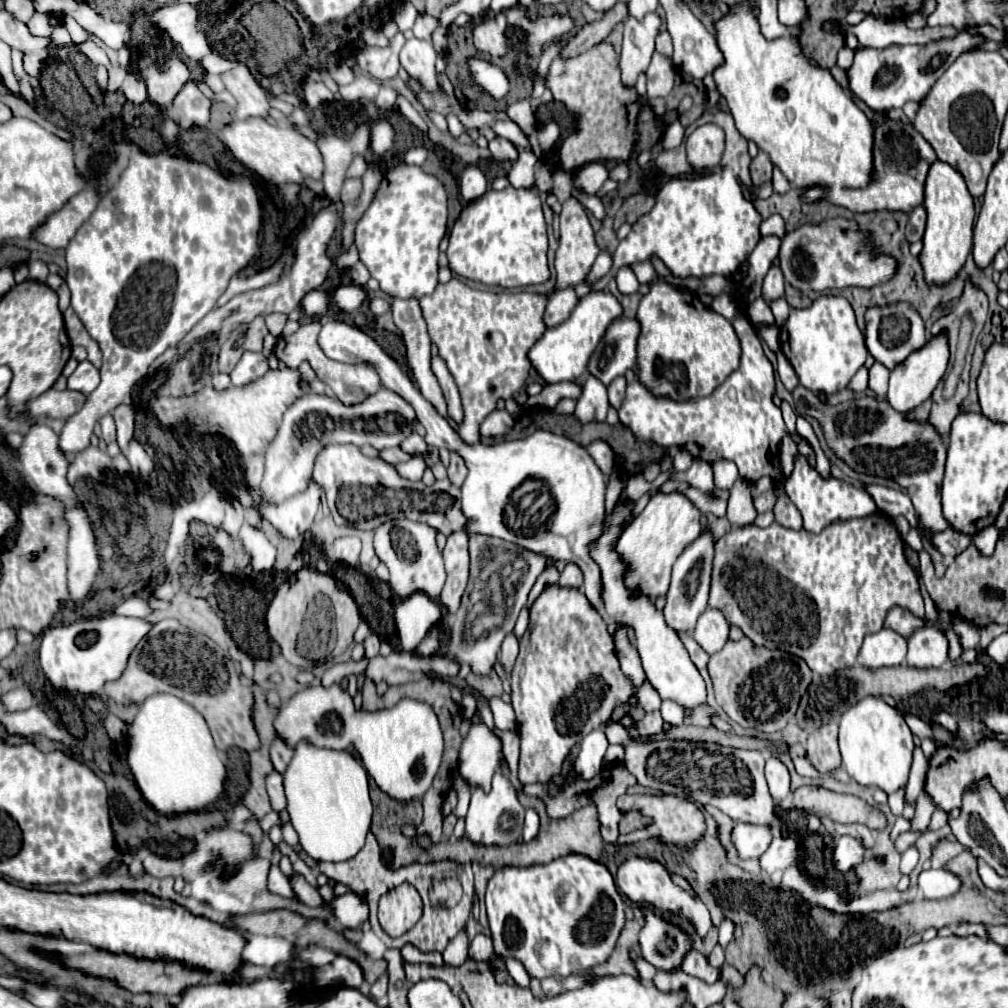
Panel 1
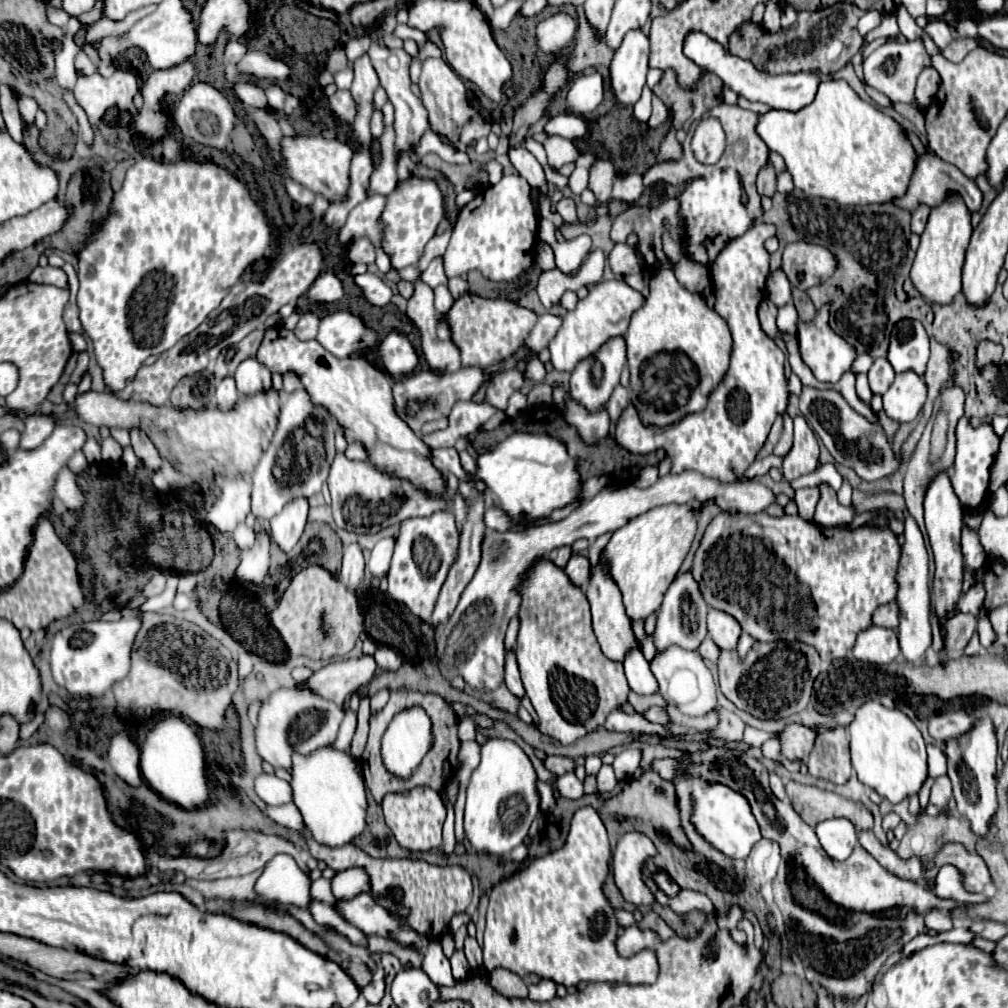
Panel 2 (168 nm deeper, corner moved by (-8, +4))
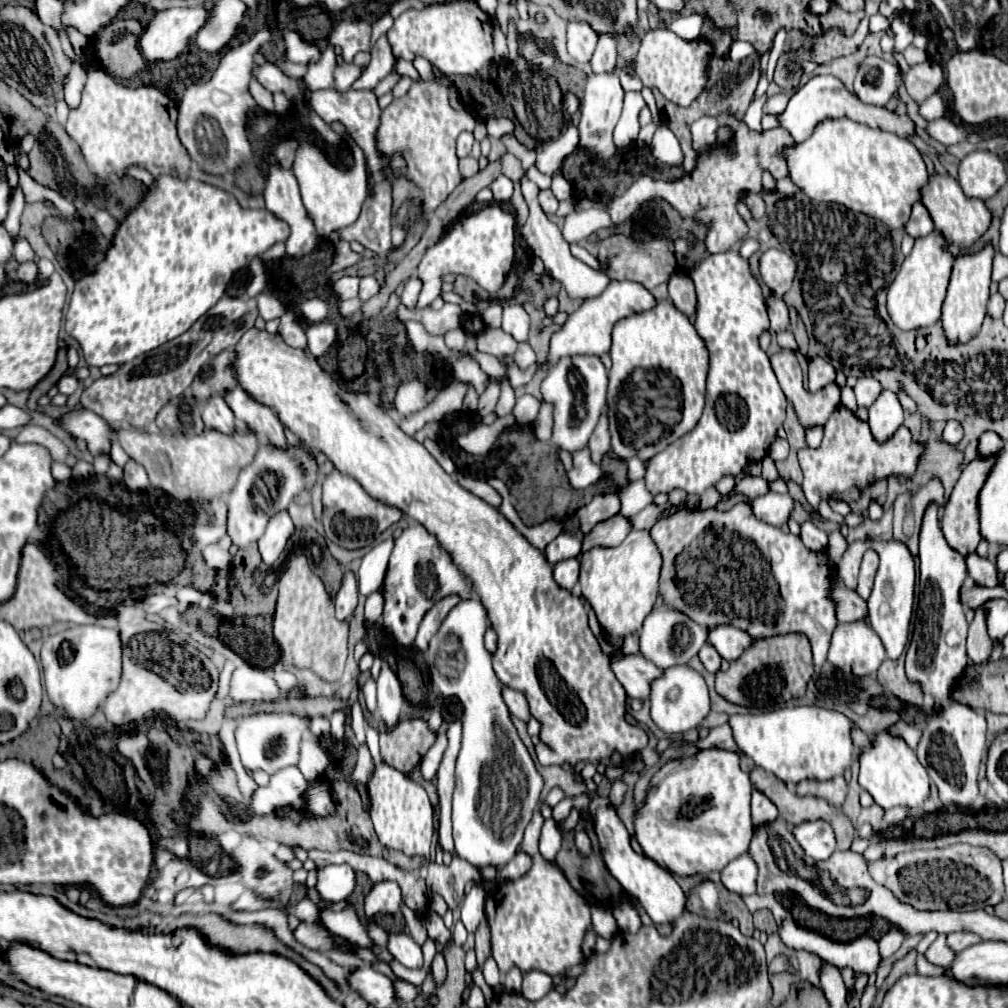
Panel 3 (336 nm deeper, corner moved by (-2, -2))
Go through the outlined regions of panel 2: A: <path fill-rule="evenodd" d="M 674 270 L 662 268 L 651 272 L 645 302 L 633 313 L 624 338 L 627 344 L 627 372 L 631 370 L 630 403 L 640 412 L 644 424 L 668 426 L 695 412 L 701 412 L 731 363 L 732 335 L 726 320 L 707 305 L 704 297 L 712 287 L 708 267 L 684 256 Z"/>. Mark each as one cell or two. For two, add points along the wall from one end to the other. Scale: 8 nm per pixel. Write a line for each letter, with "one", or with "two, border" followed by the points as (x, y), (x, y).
A: two, border (674, 270), (675, 277), (683, 285), (693, 291), (700, 292), (704, 296)

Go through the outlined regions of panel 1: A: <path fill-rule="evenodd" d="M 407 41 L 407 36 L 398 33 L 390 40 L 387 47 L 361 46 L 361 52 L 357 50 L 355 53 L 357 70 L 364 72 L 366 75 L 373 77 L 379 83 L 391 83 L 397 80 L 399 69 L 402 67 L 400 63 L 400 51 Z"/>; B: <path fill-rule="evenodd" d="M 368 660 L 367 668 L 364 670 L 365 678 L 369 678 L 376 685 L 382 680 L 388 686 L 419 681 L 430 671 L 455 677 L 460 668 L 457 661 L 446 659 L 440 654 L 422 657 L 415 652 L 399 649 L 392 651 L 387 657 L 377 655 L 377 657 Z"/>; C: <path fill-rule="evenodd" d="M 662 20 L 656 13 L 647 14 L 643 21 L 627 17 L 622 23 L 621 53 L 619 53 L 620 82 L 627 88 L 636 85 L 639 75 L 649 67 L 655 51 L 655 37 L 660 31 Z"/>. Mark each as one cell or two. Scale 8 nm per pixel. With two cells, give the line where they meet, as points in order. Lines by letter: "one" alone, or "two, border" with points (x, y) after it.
A: one
B: one
C: one

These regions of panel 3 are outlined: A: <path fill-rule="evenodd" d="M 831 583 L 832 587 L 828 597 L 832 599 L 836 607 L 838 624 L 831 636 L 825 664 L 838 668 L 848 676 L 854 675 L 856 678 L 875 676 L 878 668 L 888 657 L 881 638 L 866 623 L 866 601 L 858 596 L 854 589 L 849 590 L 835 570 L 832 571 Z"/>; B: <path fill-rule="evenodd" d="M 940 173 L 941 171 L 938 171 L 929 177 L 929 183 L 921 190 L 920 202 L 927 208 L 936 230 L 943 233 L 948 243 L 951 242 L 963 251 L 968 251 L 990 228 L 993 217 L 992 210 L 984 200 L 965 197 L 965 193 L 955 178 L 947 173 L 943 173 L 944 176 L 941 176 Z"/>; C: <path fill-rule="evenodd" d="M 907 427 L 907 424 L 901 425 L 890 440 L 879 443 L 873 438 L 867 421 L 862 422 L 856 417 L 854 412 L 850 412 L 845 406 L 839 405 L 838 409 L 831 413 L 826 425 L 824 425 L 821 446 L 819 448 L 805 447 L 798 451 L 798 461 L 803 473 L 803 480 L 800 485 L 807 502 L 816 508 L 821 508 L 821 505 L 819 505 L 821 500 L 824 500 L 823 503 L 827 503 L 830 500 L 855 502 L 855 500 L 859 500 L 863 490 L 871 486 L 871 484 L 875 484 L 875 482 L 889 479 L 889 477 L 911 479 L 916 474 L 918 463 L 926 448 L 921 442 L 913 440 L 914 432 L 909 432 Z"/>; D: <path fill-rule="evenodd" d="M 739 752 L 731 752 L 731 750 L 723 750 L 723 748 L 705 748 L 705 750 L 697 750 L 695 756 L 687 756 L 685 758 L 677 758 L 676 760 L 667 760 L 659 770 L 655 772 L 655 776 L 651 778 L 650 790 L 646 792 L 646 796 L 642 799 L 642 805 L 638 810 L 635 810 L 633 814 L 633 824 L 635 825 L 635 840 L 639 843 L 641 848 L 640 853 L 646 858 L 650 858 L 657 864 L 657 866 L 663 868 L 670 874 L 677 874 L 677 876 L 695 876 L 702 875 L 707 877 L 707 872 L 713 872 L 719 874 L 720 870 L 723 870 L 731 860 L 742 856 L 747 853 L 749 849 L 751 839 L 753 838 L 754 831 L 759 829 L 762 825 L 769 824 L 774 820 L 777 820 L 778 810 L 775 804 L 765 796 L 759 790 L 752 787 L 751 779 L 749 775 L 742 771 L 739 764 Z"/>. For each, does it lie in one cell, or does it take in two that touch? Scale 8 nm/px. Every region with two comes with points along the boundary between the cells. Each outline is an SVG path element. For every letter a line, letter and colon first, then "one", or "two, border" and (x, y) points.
A: two, border (865, 621), (855, 619), (838, 623)
B: one
C: one
D: two, border (753, 788), (749, 800), (749, 809), (750, 820), (754, 830)

